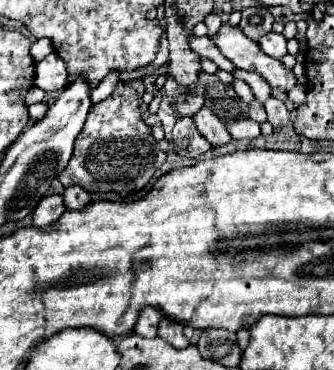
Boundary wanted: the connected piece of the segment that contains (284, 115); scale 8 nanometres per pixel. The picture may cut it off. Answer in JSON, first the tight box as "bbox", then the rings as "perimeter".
{"bbox":[266,97,290,127],"perimeter":[[[270,97],[266,103],[266,113],[268,113],[268,121],[274,125],[274,127],[280,127],[280,125],[286,125],[290,121],[290,113],[286,109],[286,105],[274,97]]]}

